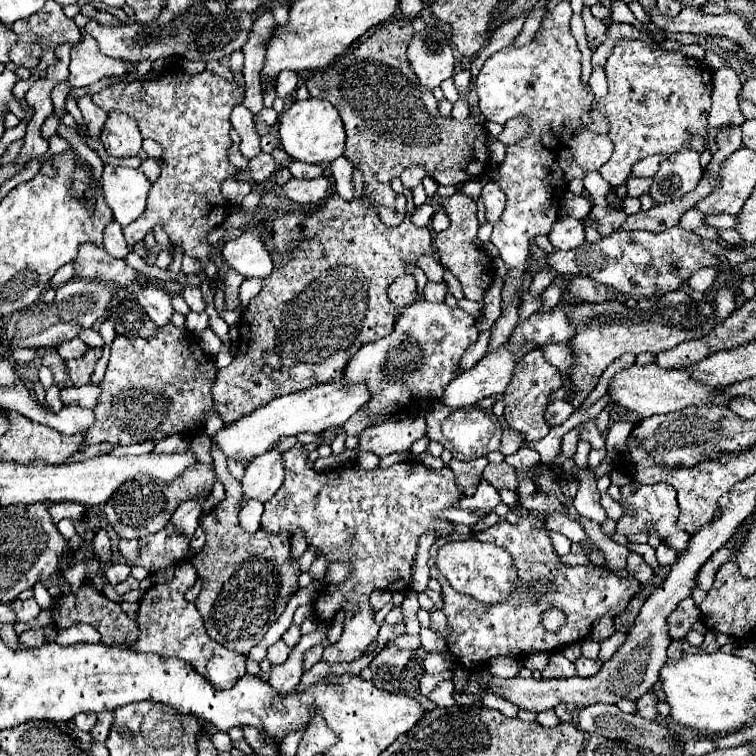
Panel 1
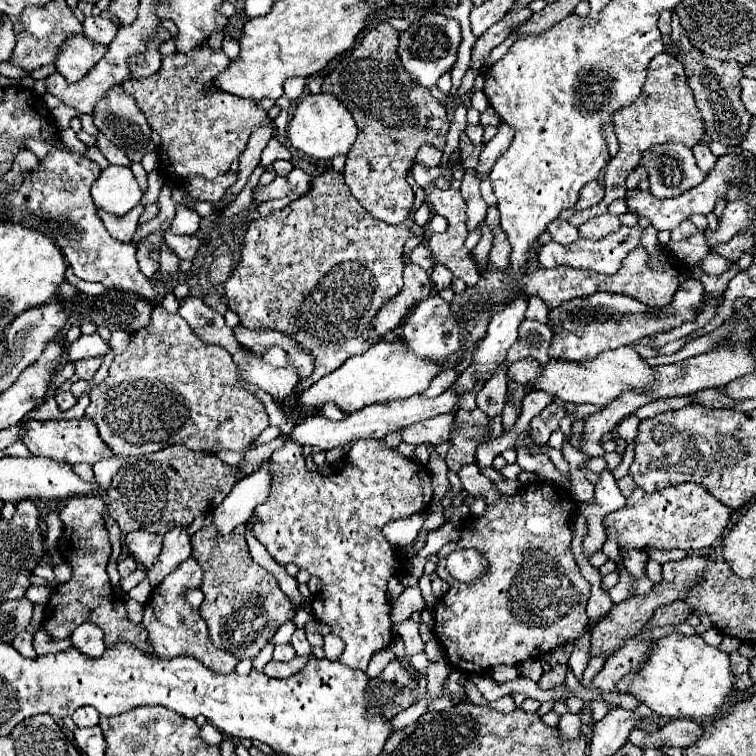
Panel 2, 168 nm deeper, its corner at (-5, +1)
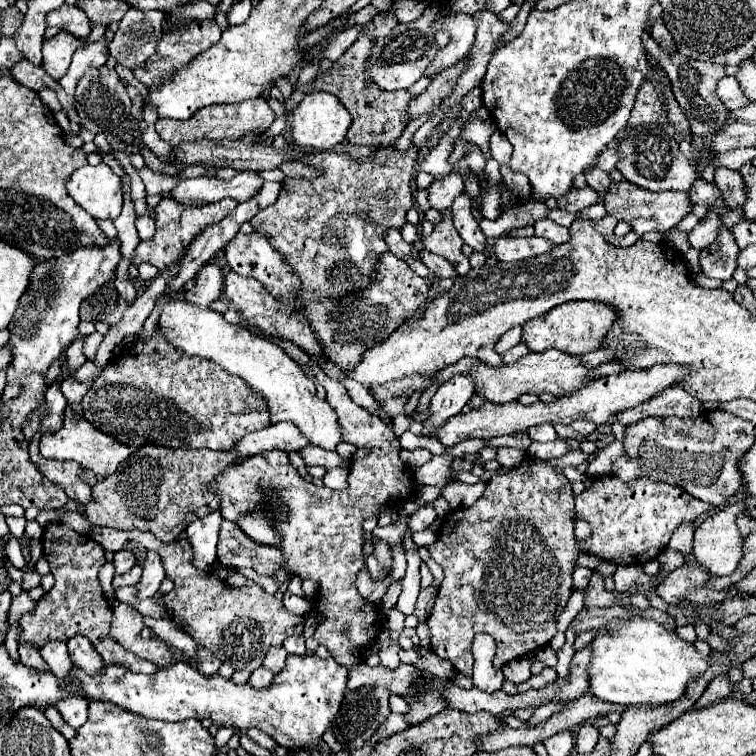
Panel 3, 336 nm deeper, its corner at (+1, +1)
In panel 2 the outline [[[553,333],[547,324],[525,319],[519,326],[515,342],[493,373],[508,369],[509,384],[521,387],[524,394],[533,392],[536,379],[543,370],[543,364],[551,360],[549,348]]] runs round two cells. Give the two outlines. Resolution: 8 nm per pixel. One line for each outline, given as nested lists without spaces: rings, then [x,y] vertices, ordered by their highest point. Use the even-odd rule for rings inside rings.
[[[525,319],[519,326],[518,336],[510,346],[508,353],[499,367],[496,367],[493,373],[498,370],[506,370],[526,357],[538,360],[538,363],[545,364],[551,360],[549,348],[553,339],[552,329],[547,324],[543,324],[531,319]]]
[[[526,357],[519,362],[514,362],[507,369],[509,384],[515,384],[523,389],[524,394],[529,394],[535,390],[534,385],[543,370],[543,364],[538,363],[534,358]]]

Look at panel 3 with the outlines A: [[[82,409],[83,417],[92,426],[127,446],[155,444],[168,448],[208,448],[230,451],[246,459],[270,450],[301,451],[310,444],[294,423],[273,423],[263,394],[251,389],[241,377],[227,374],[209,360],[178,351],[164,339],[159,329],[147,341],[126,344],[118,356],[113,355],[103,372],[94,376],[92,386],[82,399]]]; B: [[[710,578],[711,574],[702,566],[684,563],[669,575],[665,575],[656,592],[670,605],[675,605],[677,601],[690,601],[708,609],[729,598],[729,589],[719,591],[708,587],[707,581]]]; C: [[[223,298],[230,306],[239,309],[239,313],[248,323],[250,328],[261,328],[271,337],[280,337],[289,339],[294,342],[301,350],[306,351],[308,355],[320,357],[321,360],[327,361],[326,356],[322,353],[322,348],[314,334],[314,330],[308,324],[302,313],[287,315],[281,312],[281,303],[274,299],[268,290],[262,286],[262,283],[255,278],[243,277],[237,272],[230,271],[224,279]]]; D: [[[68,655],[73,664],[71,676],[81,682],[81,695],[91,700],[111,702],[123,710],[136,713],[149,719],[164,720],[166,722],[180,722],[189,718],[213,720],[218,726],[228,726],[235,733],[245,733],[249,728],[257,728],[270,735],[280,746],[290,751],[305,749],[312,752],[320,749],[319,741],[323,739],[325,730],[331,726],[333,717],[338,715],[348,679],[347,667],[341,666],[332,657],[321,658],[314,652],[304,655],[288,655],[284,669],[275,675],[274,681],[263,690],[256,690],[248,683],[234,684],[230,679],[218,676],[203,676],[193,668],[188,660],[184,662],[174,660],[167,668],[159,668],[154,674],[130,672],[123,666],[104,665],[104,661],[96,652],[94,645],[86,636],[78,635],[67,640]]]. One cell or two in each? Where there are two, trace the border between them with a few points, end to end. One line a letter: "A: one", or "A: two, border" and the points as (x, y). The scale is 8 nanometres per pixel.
A: two, border (272, 422), (270, 425), (250, 431), (236, 441), (229, 450)
B: one
C: one
D: two, border (105, 665), (104, 672), (97, 675), (89, 675), (79, 667), (73, 667)

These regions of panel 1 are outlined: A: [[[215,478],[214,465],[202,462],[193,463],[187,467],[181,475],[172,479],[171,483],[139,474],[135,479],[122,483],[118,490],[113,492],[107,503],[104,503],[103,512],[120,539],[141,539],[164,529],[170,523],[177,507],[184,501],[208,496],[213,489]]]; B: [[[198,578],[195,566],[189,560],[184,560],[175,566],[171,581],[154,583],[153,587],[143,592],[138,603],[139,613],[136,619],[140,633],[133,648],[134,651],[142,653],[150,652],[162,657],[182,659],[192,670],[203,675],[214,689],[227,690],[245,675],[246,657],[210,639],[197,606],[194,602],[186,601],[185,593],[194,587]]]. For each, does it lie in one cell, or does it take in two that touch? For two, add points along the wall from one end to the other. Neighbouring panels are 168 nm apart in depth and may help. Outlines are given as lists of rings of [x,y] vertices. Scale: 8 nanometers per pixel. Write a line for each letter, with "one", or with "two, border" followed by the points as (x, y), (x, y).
A: one
B: one

